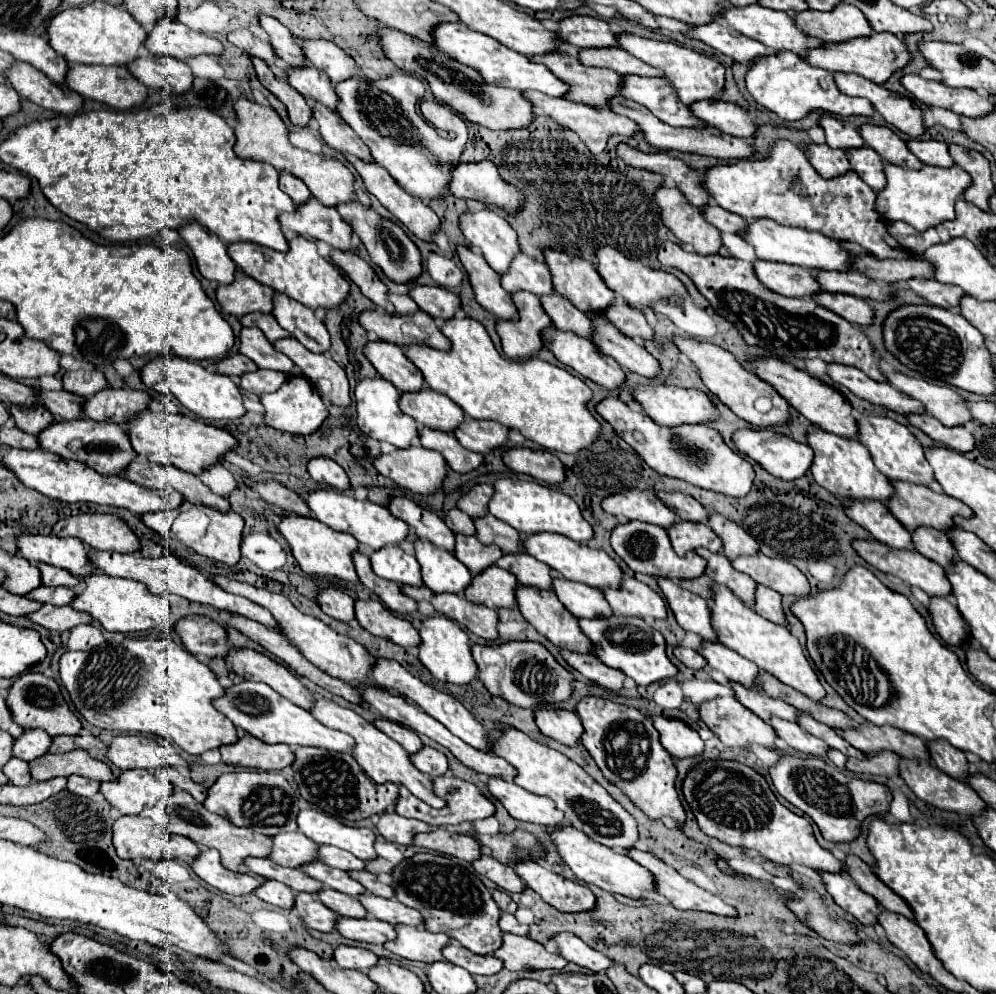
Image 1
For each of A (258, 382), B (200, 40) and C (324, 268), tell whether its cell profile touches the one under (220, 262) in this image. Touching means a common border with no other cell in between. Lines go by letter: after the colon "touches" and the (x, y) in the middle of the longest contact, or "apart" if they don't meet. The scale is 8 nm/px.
A: apart
B: apart
C: touches (231, 258)

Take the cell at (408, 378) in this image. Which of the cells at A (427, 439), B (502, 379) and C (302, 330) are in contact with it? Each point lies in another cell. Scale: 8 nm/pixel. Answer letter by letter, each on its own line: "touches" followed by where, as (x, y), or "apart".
A: apart
B: touches (416, 366)
C: apart

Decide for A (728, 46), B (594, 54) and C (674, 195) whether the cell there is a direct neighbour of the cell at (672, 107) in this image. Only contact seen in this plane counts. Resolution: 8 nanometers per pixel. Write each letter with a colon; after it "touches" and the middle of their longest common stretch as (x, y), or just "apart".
A: apart
B: touches (641, 75)
C: apart

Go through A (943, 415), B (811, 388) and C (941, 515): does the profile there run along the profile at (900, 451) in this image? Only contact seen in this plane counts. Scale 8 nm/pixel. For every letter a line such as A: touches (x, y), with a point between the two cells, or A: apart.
A: apart
B: touches (856, 425)
C: touches (912, 483)

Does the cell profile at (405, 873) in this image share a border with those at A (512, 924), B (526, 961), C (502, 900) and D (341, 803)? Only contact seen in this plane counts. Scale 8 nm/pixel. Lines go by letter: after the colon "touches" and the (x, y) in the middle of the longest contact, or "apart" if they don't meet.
A: touches (498, 923)
B: touches (501, 944)
C: touches (495, 901)
D: apart

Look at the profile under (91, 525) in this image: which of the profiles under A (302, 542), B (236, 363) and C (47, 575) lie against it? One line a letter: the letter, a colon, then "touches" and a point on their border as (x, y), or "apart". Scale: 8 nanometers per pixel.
A: apart
B: apart
C: apart

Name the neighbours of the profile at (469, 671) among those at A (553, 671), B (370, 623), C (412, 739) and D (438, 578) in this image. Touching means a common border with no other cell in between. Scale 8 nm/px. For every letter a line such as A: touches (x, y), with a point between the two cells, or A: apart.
A: touches (474, 660)
B: touches (420, 639)
C: apart
D: apart

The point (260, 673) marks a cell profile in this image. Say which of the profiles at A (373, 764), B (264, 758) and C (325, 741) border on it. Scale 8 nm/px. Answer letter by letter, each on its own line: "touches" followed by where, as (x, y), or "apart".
A: touches (312, 701)
B: apart
C: touches (277, 692)

